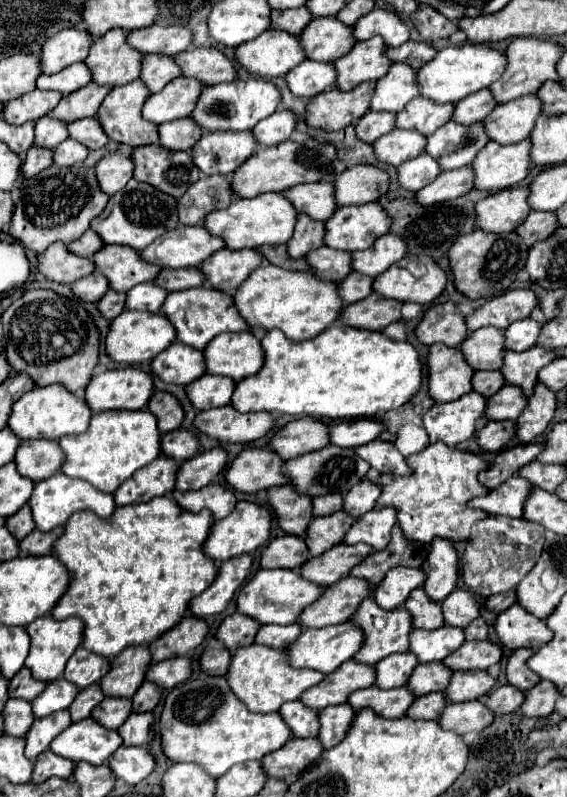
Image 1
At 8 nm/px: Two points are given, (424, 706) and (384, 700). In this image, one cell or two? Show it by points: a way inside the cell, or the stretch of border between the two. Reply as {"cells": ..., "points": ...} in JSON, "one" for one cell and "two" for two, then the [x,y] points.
{"cells":"two","points":[[405,716],[408,707],[410,707],[410,705],[415,701],[415,698]]}

